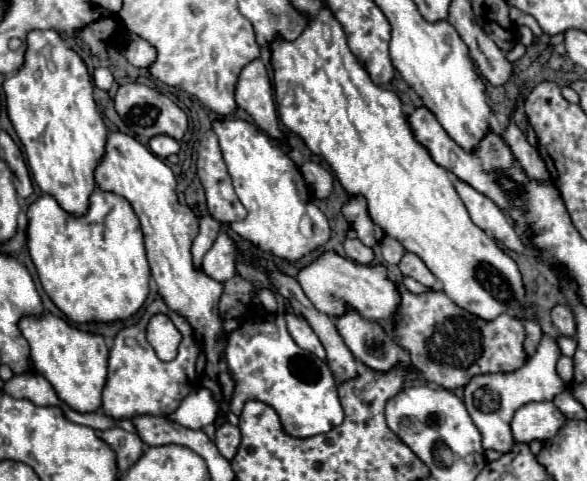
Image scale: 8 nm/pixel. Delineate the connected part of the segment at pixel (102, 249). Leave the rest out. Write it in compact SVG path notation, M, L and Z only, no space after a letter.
M95 188L95 192L89 198L87 212L77 216L63 210L53 196L41 194L29 206L27 218L27 249L37 268L39 280L45 292L49 294L49 298L55 302L55 306L71 322L83 324L89 320L97 320L97 322L125 320L143 306L149 294L149 264L145 258L139 218L123 196Z

